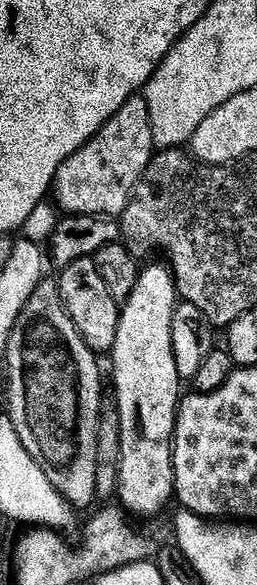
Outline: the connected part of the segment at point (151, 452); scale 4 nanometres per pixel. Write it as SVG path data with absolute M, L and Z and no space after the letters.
M149 266L137 278L129 299L123 302L117 316L117 328L113 332L113 398L117 401L119 450L116 452L116 497L130 515L153 514L174 497L173 488L173 429L177 426L177 407L182 397L183 379L176 370L172 352L173 309L179 305L177 286L166 266Z

